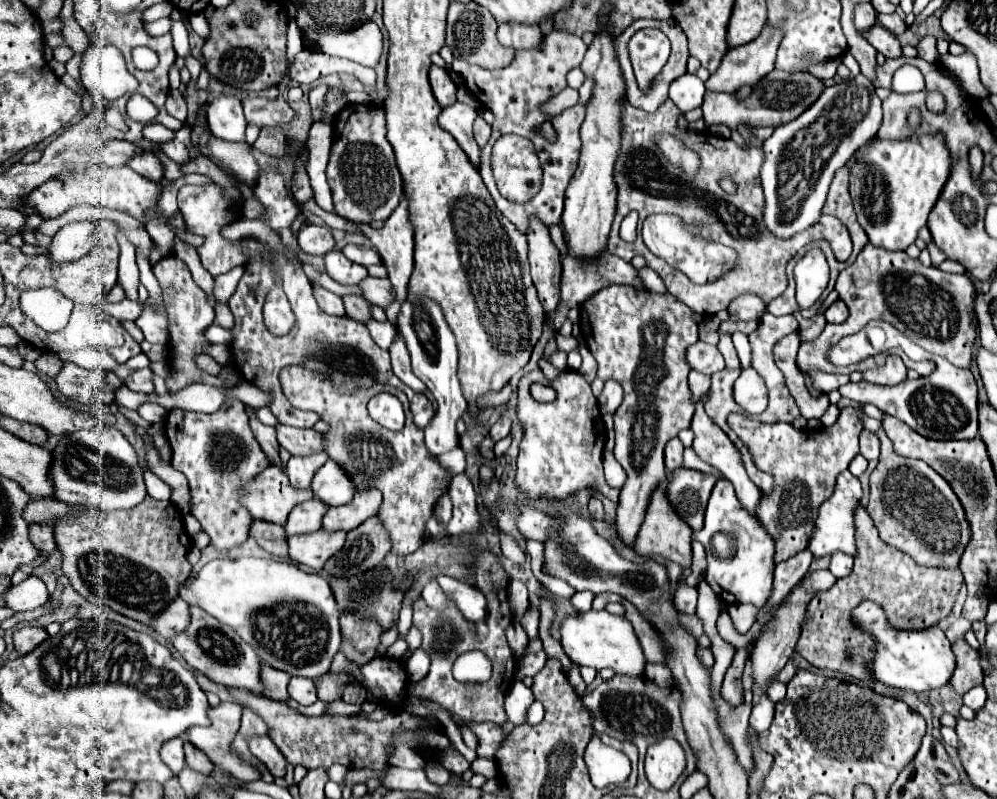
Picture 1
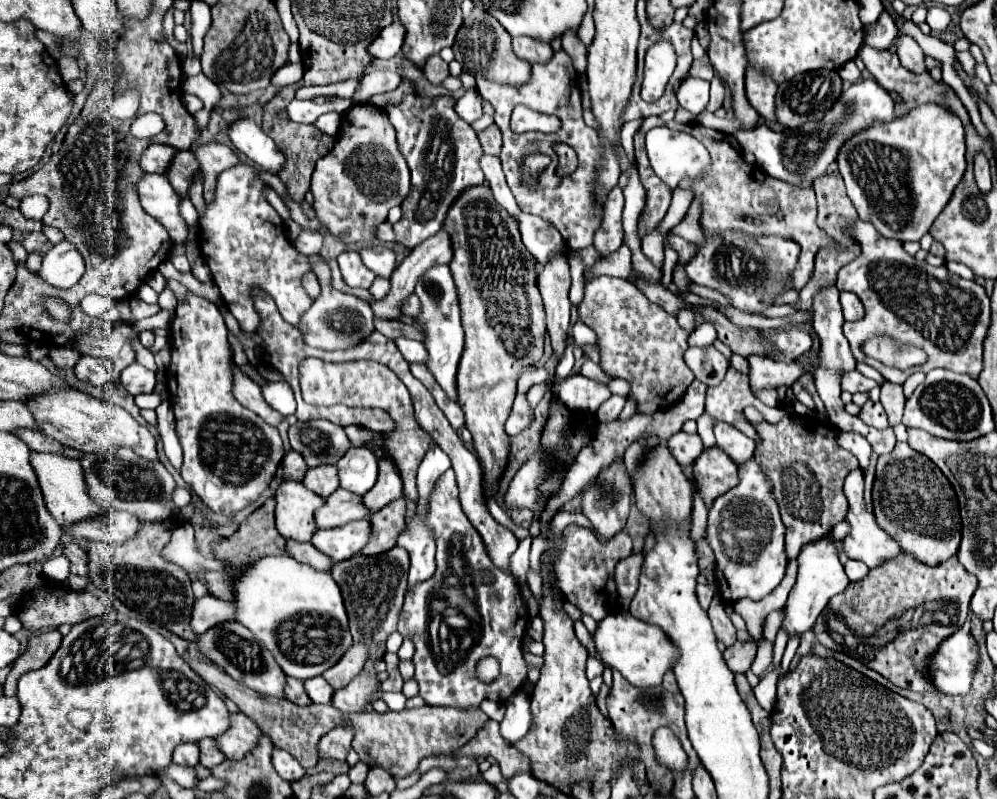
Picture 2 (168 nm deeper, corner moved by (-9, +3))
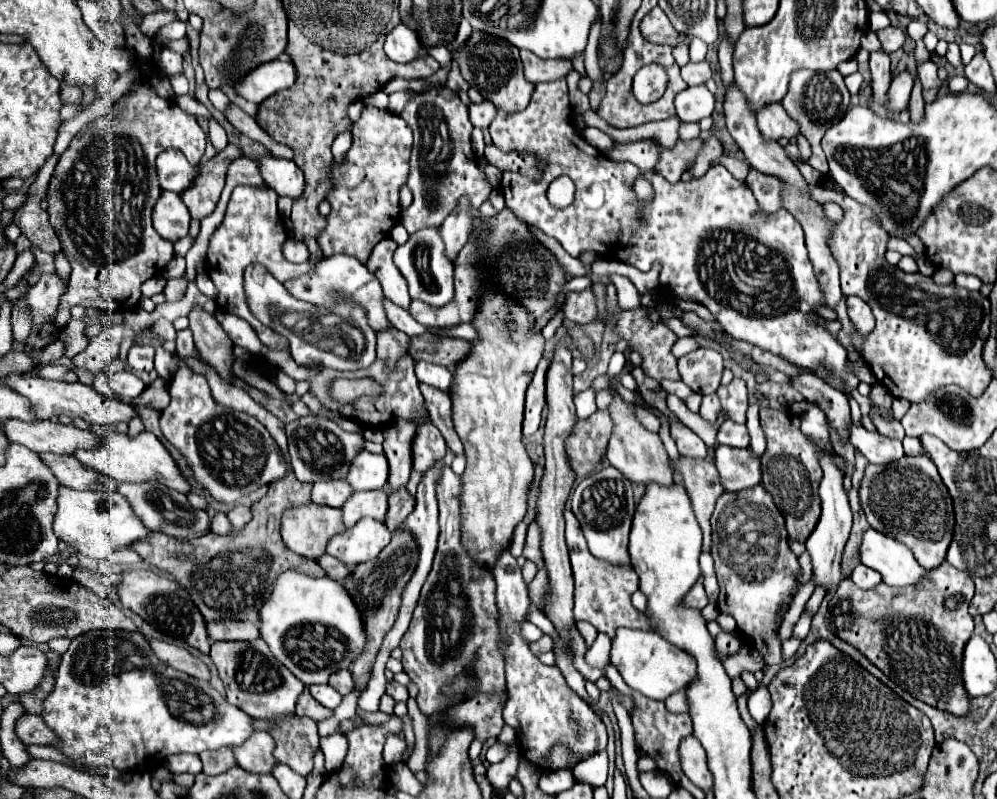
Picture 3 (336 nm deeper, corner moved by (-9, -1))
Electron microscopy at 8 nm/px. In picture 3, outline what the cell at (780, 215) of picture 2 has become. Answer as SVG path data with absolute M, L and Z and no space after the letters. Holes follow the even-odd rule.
M696 138L694 142L678 142L676 148L668 150L660 146L660 160L654 166L654 174L666 174L666 172L686 172L688 168L694 166L698 152L702 150L704 140ZM690 144L690 146L688 146Z

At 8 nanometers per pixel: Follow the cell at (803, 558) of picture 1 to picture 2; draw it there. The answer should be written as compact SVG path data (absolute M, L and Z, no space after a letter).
M736 642L732 648L726 648L724 652L724 660L734 674L744 674L746 670L750 670L754 656L756 656L756 642L746 642L746 644Z

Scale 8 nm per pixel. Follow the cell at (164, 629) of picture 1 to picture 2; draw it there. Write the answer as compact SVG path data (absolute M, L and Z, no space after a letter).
M206 594L194 602L190 628L194 632L202 634L202 632L210 630L210 626L218 626L218 622L228 622L228 620L236 620L234 606L230 602L224 602L224 600L218 600L218 598Z

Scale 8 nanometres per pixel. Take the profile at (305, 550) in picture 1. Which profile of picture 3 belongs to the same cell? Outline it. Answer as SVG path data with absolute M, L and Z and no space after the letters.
M362 518L356 526L332 536L326 552L346 566L354 568L358 562L368 562L370 558L376 558L390 542L390 536L392 534L384 526L384 522L378 522L374 518Z

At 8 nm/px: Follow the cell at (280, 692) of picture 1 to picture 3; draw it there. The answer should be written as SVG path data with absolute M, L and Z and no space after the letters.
M304 688L304 692L302 692L300 698L298 698L296 714L298 714L298 716L310 716L310 718L316 718L316 722L320 722L320 720L332 716L330 710L326 710L322 704L318 704L318 702L310 696L308 688Z

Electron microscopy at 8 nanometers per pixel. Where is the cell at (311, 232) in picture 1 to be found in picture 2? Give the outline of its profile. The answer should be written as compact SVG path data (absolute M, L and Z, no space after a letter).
M302 230L294 242L294 246L298 250L302 250L304 256L314 256L320 252L322 248L322 236L318 232L310 232L310 230Z

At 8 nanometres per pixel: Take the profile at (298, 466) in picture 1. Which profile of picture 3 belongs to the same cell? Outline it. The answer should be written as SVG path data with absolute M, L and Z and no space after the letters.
M318 480L312 488L312 500L316 504L326 504L334 508L340 508L350 494L352 490L346 480Z

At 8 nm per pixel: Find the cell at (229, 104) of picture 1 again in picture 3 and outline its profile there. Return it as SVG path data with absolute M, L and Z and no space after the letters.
M264 154L256 160L264 182L276 190L280 196L298 198L304 190L304 174L294 164L294 160L276 158L272 154Z

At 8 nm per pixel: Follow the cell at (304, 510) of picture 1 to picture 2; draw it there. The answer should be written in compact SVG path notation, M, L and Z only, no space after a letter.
M338 488L326 498L326 504L316 512L316 526L336 528L348 524L350 520L360 520L366 516L370 516L370 510L364 506L362 496Z

